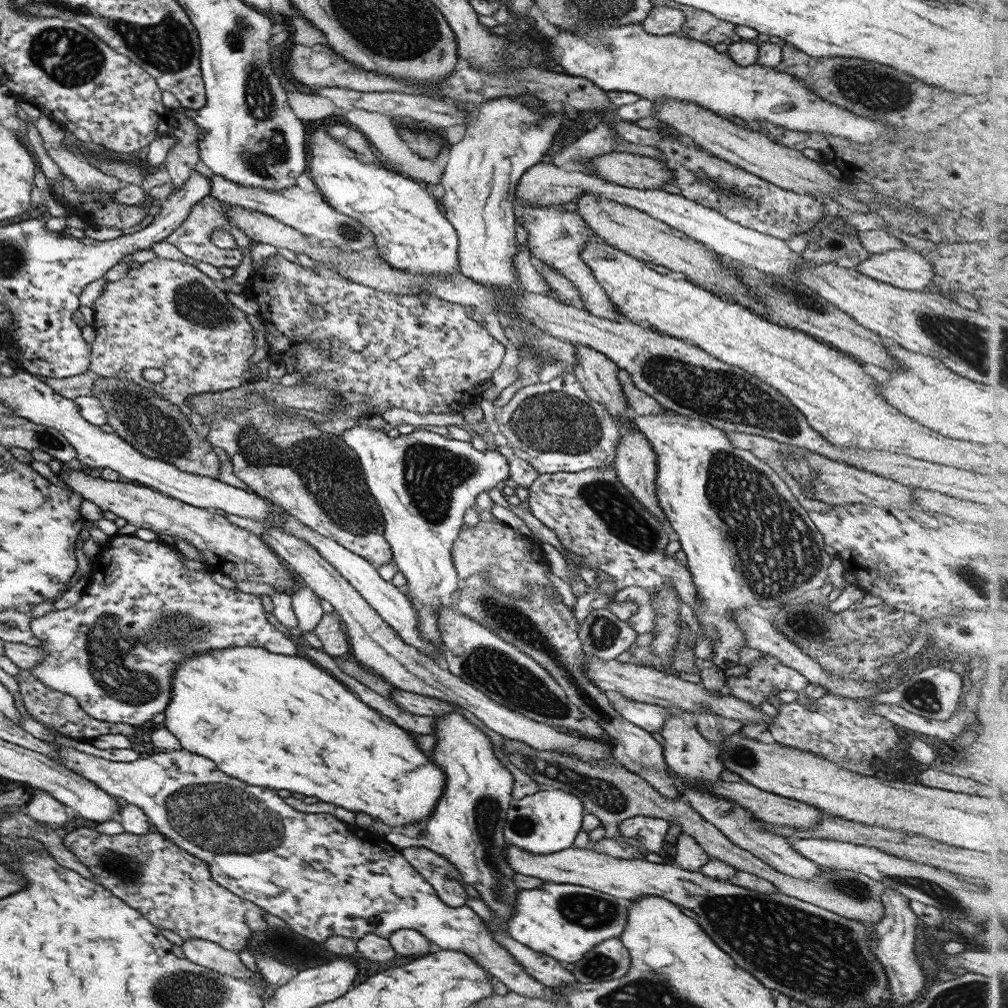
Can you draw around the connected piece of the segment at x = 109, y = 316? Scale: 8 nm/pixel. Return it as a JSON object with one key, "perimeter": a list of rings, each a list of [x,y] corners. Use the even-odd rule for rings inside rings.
{"perimeter":[[[153,259],[149,262],[143,262],[143,264],[131,264],[127,273],[121,280],[115,282],[109,281],[105,288],[101,291],[101,294],[95,299],[95,302],[90,306],[93,311],[93,324],[92,328],[95,331],[95,339],[90,344],[90,361],[88,369],[99,376],[108,376],[109,378],[120,378],[127,382],[134,382],[139,386],[142,386],[146,390],[153,391],[157,395],[160,395],[165,400],[175,404],[181,405],[181,403],[192,394],[203,394],[203,392],[219,392],[221,390],[227,390],[239,386],[245,382],[245,378],[250,373],[250,369],[247,365],[247,360],[254,353],[253,338],[255,333],[249,325],[246,314],[237,309],[229,303],[227,300],[226,292],[213,280],[209,279],[205,274],[201,273],[197,268],[187,264],[187,262],[181,262],[181,260],[163,260]],[[143,368],[159,368],[163,371],[164,378],[159,383],[150,383],[145,381],[141,377],[141,371]]]}

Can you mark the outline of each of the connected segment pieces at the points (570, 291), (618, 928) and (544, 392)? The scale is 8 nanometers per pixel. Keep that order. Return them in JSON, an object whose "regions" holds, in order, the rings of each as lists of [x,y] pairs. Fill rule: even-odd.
{"regions":[[[[531,259],[531,265],[535,267],[537,273],[541,275],[550,293],[551,298],[559,301],[561,304],[577,306],[581,308],[581,298],[578,290],[572,285],[572,282],[561,274],[557,274],[555,270],[549,270],[549,266],[545,266],[543,262]]],[[[546,882],[534,889],[519,889],[514,911],[506,922],[508,935],[529,949],[570,967],[595,944],[618,938],[626,921],[630,900],[589,887]]],[[[563,373],[552,381],[538,381],[516,390],[508,403],[496,409],[494,420],[498,432],[506,438],[507,446],[512,450],[512,453],[527,462],[538,475],[612,468],[619,426],[615,424],[606,408],[583,394],[581,388],[580,382],[573,373]]]]}

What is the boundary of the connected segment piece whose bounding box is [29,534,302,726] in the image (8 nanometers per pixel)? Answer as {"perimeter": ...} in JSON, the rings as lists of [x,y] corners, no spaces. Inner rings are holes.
{"perimeter":[[[118,535],[110,537],[101,547],[96,555],[94,569],[94,579],[88,579],[87,584],[77,600],[71,607],[50,611],[41,617],[30,619],[30,631],[35,638],[39,639],[40,649],[44,654],[44,660],[39,666],[29,670],[29,673],[43,683],[45,687],[73,697],[77,705],[89,717],[103,722],[113,722],[121,724],[130,724],[131,726],[140,726],[148,722],[155,714],[163,713],[165,706],[169,704],[171,698],[171,676],[177,663],[185,657],[190,657],[193,653],[208,653],[212,650],[225,649],[234,646],[259,647],[273,654],[282,654],[285,656],[300,656],[300,647],[294,636],[281,633],[265,619],[261,599],[257,595],[239,591],[239,589],[227,589],[221,587],[211,580],[206,569],[189,570],[185,567],[183,561],[179,558],[175,546],[171,547],[164,542],[156,539],[154,541],[143,541],[135,535]]]}

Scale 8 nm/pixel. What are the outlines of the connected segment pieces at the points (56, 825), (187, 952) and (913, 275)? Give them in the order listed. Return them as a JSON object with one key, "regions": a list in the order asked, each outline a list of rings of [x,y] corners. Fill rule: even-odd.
{"regions":[[[[29,790],[29,801],[23,811],[33,822],[39,822],[52,828],[54,831],[62,832],[61,826],[67,821],[65,806],[44,790]]],[[[188,938],[183,940],[180,946],[185,959],[208,968],[220,971],[221,974],[231,974],[237,980],[244,979],[245,982],[256,982],[258,978],[254,972],[247,970],[239,961],[237,953],[225,950],[214,942],[201,940],[200,938]]],[[[909,248],[869,254],[856,272],[903,290],[927,291],[933,288],[933,270],[919,253]]]]}

